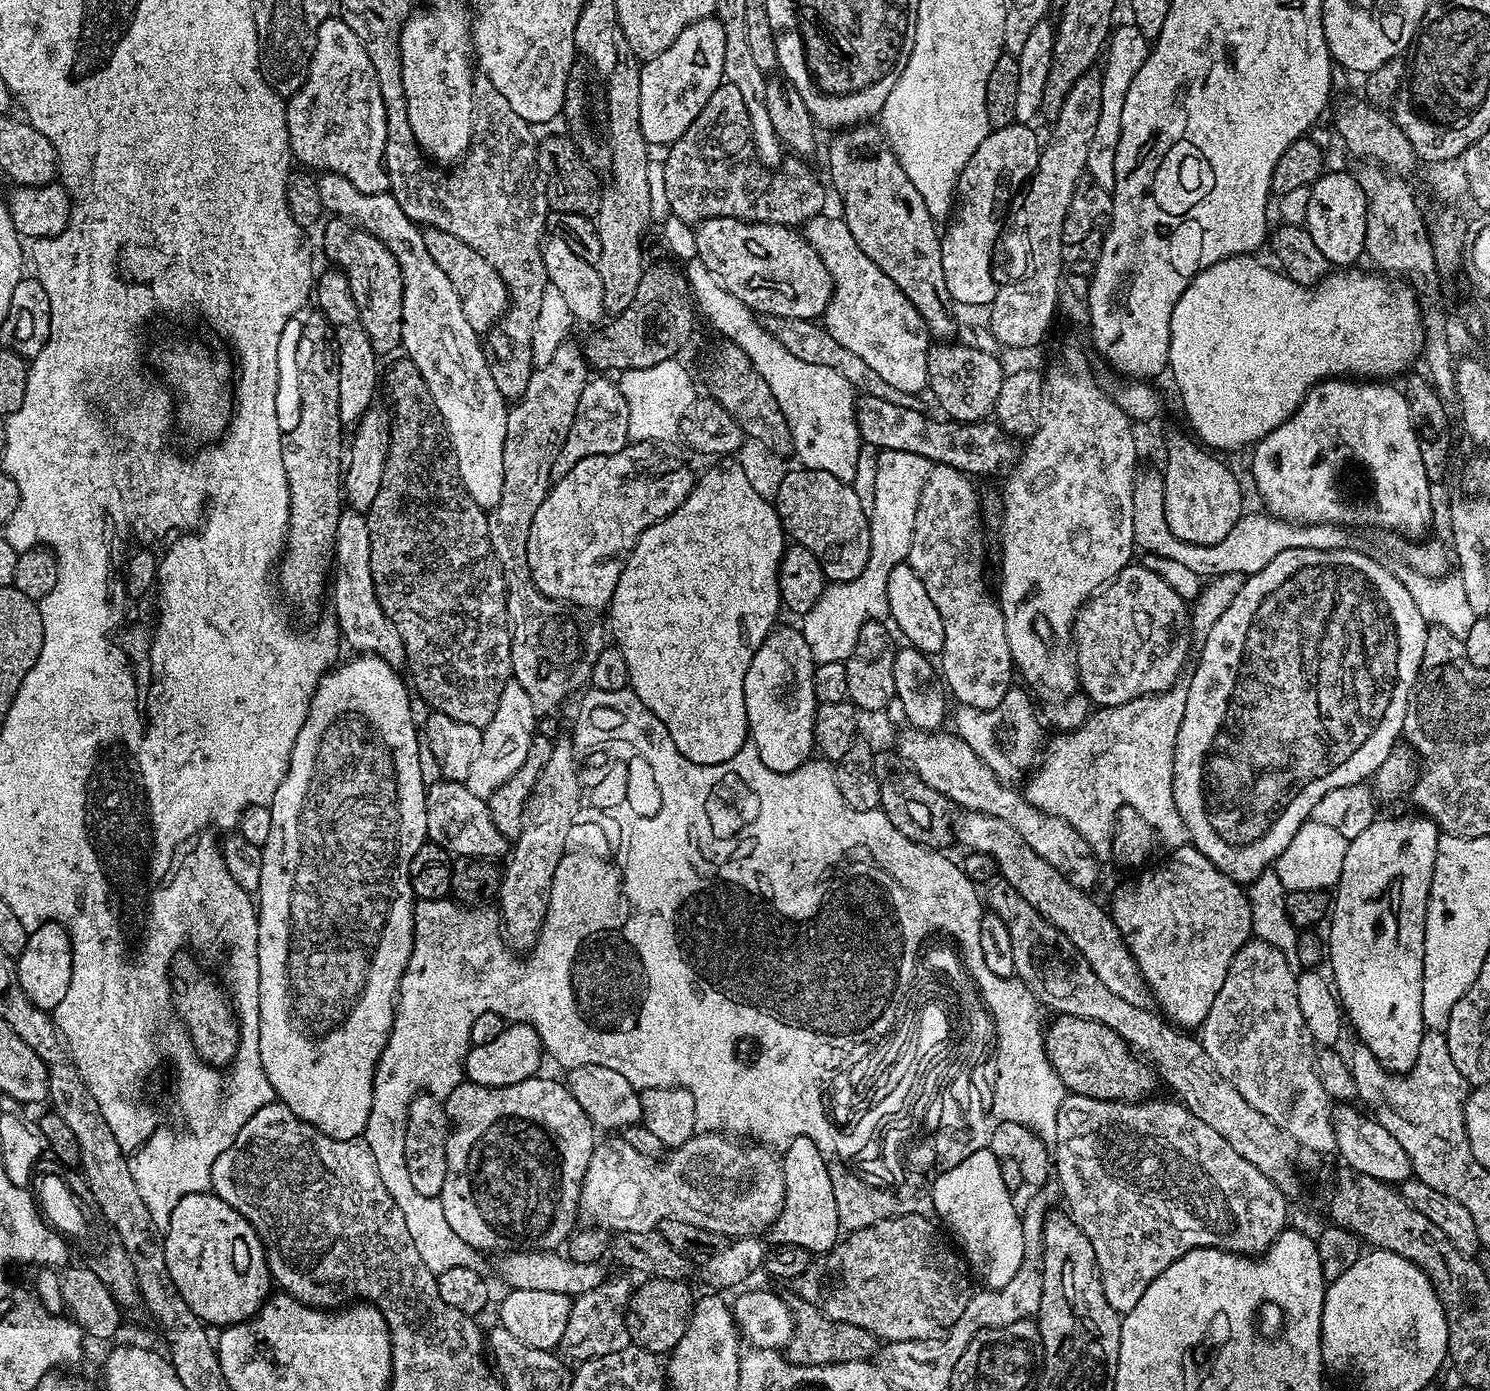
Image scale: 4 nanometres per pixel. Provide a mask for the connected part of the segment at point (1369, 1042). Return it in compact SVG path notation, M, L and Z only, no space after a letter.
M1423 814L1416 816L1396 816L1393 820L1378 818L1358 838L1347 841L1342 858L1342 874L1334 889L1334 899L1331 901L1330 923L1326 933L1326 960L1332 963L1331 983L1339 999L1339 1005L1343 1009L1343 1015L1347 1023L1352 1023L1352 1028L1357 1032L1359 1043L1374 1054L1374 1058L1380 1060L1380 1065L1390 1072L1403 1074L1414 1066L1418 1058L1418 1046L1422 1046L1422 1038L1425 1034L1424 1019L1422 1018L1422 970L1424 969L1424 927L1426 926L1426 910L1428 909L1428 895L1432 889L1432 875L1434 874L1434 858L1438 854L1438 842L1442 835L1436 823L1429 820Z

